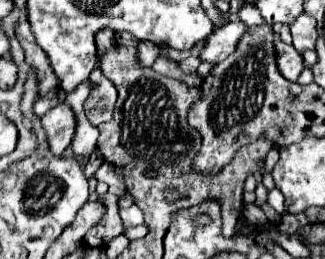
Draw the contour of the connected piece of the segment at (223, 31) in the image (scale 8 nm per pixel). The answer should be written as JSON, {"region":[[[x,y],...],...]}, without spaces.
{"region":[[[231,20],[227,28],[219,28],[219,32],[211,32],[207,46],[201,52],[201,60],[207,62],[223,62],[227,56],[231,56],[241,40],[241,36],[249,32],[247,24],[243,20]]]}

